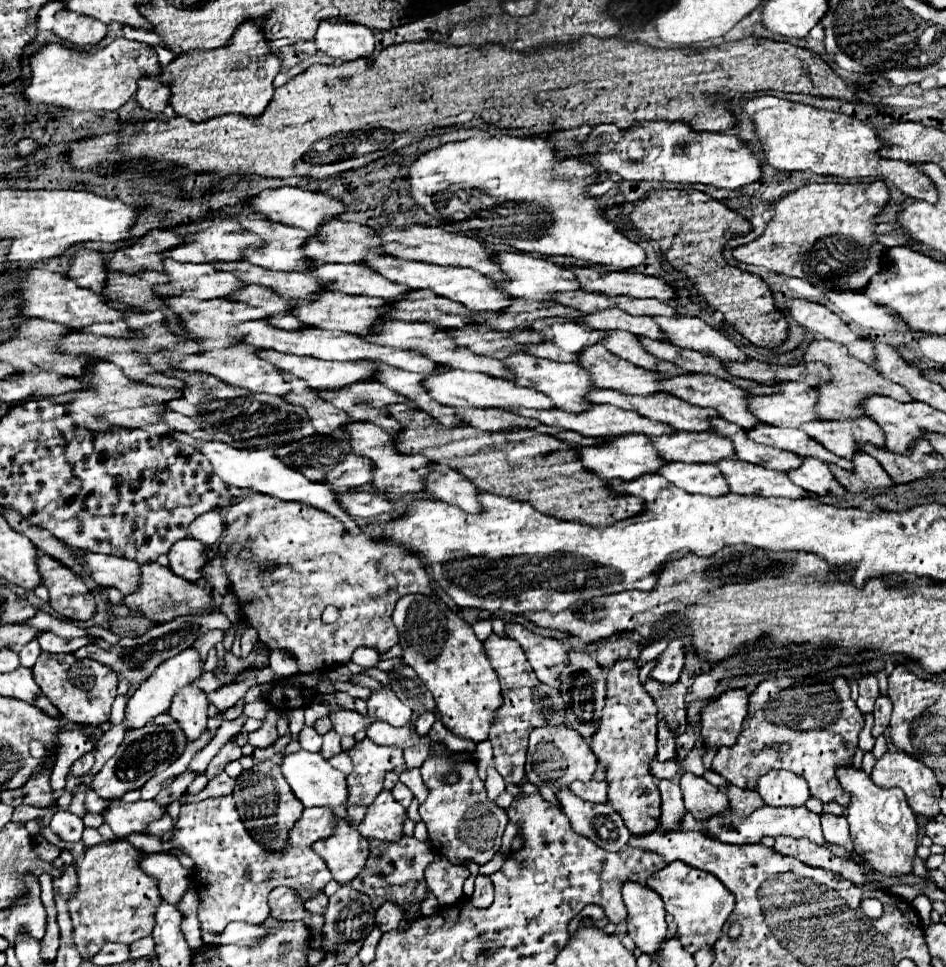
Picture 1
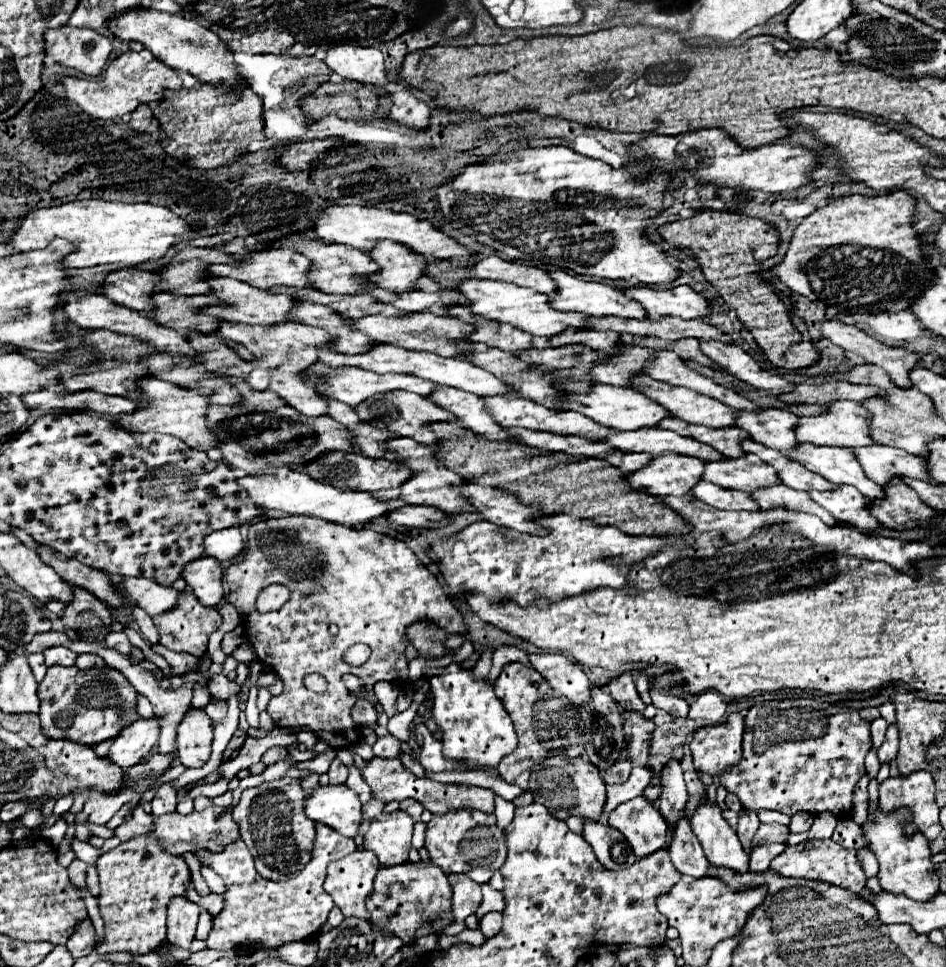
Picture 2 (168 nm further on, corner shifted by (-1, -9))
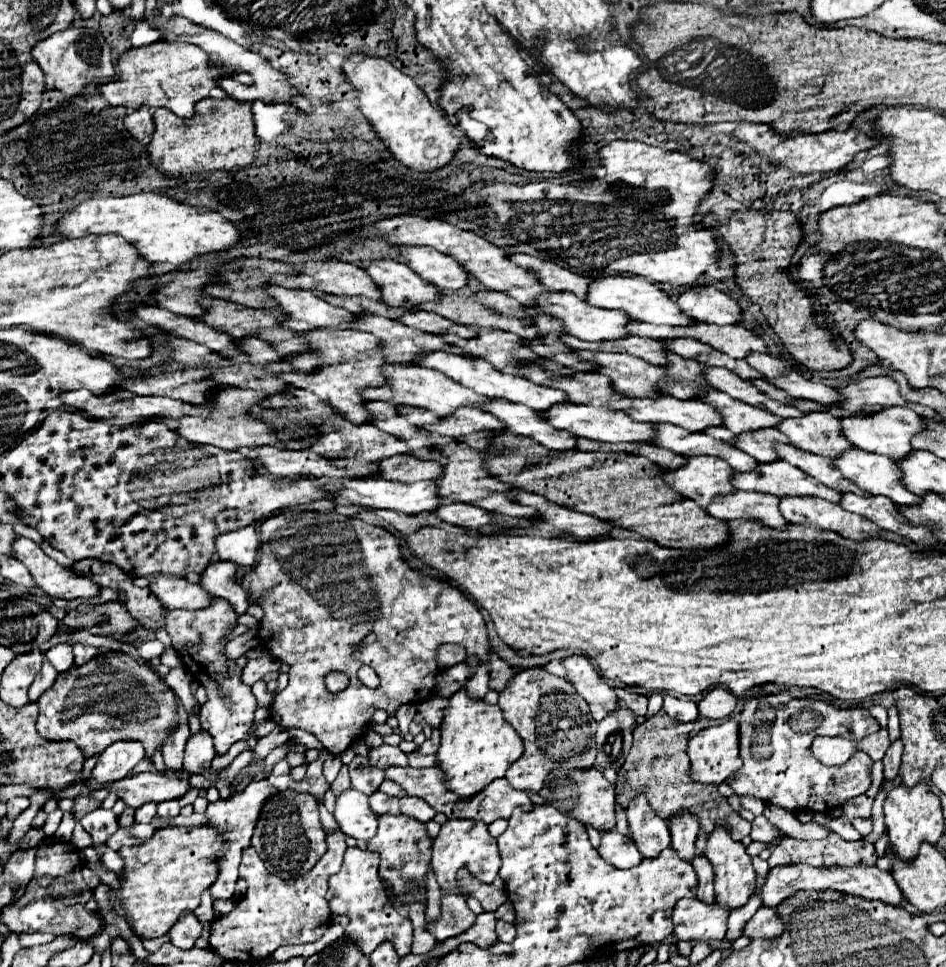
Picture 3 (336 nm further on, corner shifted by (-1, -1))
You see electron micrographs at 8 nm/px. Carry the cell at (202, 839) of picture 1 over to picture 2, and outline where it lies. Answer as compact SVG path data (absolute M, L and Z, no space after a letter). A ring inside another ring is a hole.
M318 823L314 855L304 871L290 881L268 881L260 877L254 867L254 859L242 839L226 847L222 853L200 851L200 861L212 867L228 885L228 891L224 893L226 907L212 921L212 931L206 939L208 947L218 951L246 949L254 945L278 949L292 941L306 941L316 937L334 907L334 901L322 887L326 879L326 867L330 861L342 859L352 851L356 851L354 839L346 839L344 835L338 835L338 831L330 831L330 827Z

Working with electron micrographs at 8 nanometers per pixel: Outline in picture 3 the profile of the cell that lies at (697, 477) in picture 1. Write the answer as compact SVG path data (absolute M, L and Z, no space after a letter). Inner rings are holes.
M732 491L730 495L718 495L706 509L716 519L758 519L768 527L786 527L786 519L780 515L778 499L772 495L758 495L754 491Z

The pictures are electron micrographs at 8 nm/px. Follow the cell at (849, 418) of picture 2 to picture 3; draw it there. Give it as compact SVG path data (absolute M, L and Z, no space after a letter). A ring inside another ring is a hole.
M882 407L880 411L870 413L870 415L842 417L840 423L842 423L842 435L846 435L846 439L852 445L862 447L864 451L892 457L892 459L898 459L898 457L904 457L906 453L910 453L912 435L922 431L922 417L916 415L914 411L910 411L908 407Z

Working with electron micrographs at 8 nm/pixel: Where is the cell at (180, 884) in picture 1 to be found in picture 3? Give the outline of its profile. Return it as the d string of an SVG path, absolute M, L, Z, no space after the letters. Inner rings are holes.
M186 913L182 915L182 919L178 923L174 923L174 927L170 929L170 941L180 947L180 949L192 949L194 941L200 937L202 933L202 923L196 919L194 913Z

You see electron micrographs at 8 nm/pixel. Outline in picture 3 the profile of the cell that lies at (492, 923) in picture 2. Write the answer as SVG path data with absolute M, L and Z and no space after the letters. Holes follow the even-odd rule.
M498 919L498 921L496 921L496 935L498 935L500 941L510 943L510 941L514 939L514 935L516 935L514 925L512 925L512 923L506 923L506 921L502 921L502 919Z

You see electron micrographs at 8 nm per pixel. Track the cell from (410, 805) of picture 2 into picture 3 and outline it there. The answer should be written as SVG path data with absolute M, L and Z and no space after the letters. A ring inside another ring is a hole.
M410 795L400 799L400 811L412 819L418 819L420 823L430 821L436 815L436 811L426 801L422 801L418 797L410 797Z

